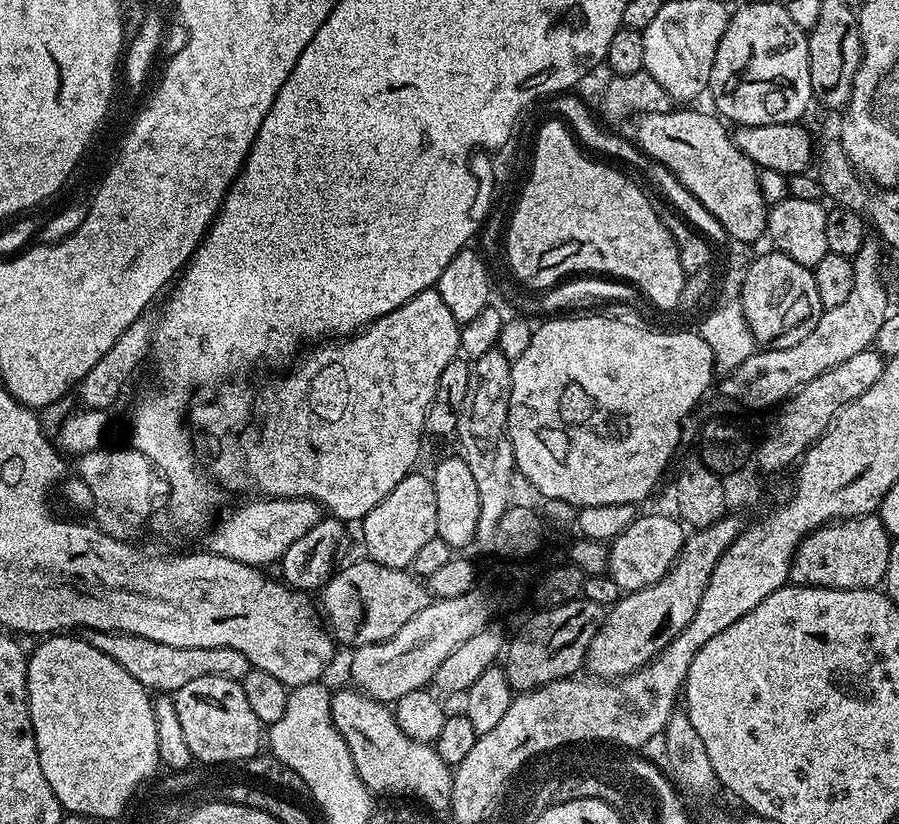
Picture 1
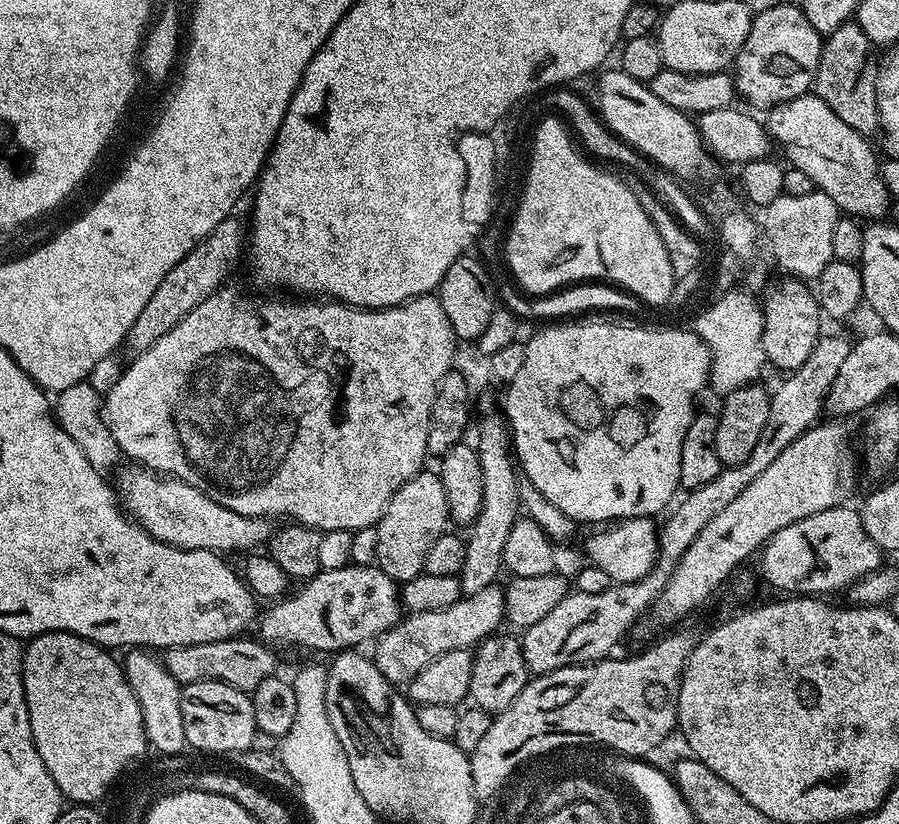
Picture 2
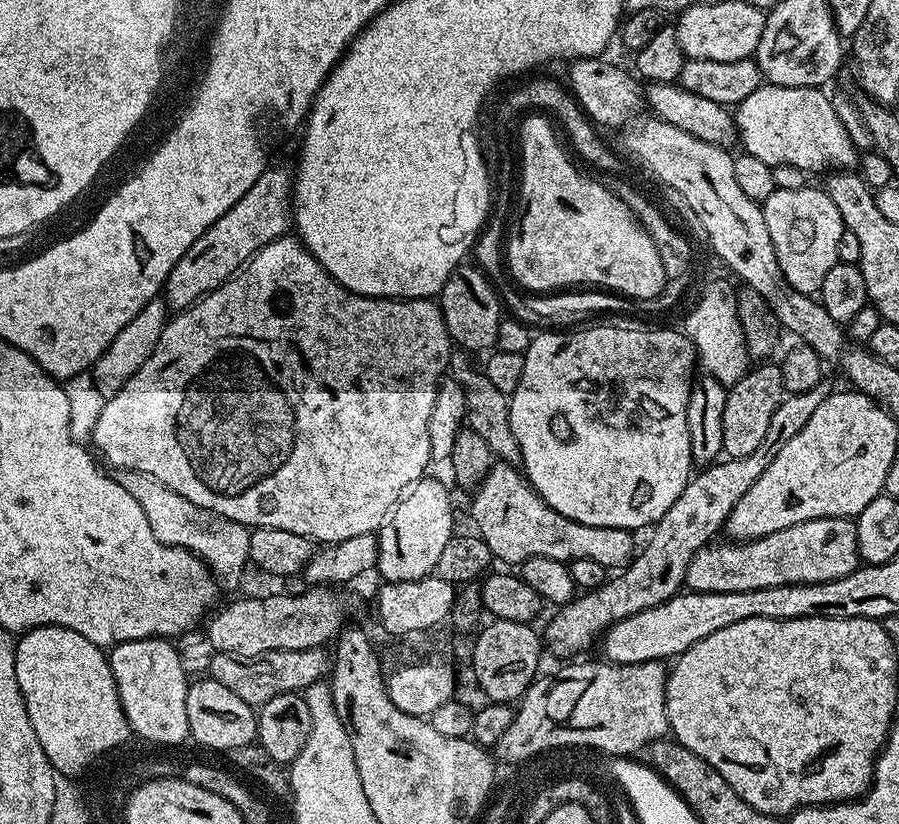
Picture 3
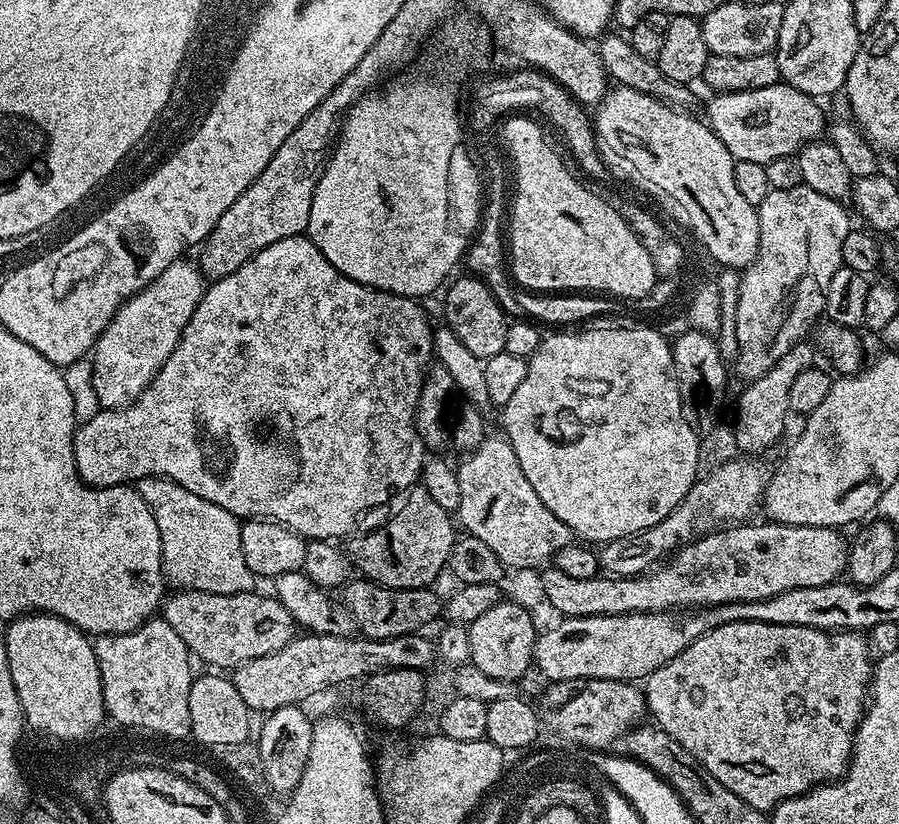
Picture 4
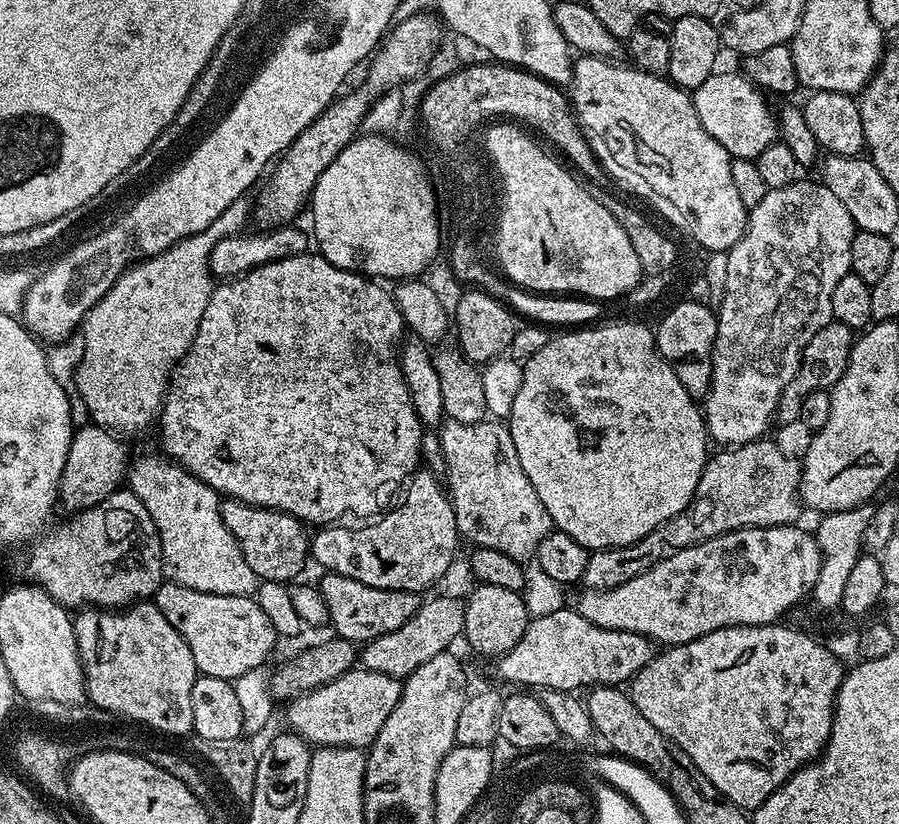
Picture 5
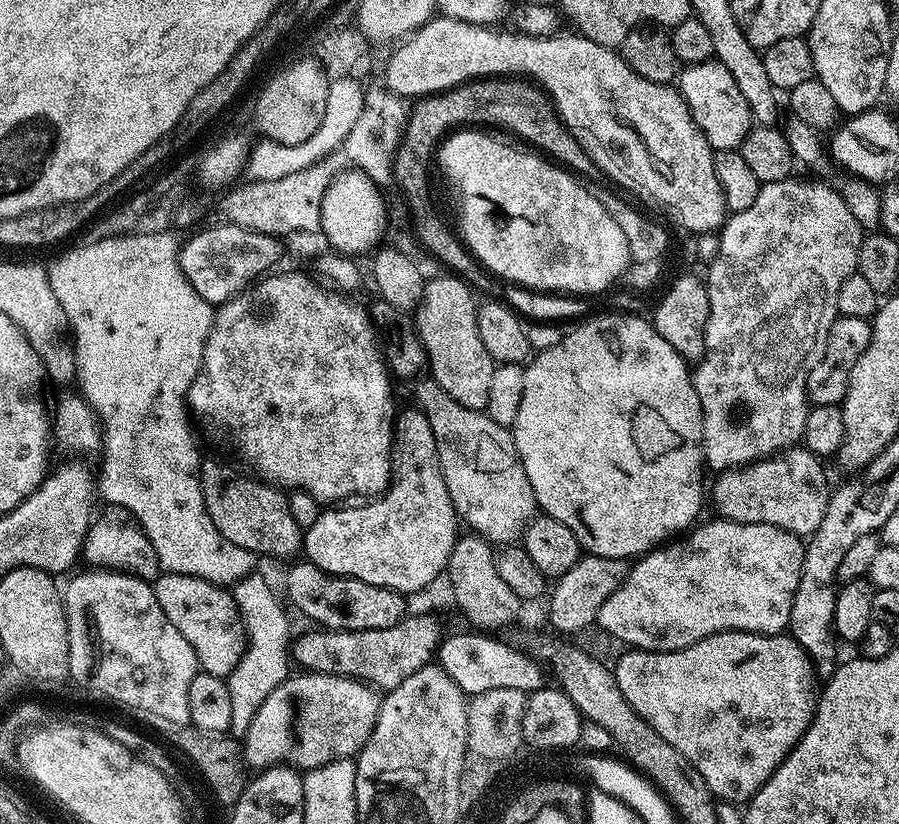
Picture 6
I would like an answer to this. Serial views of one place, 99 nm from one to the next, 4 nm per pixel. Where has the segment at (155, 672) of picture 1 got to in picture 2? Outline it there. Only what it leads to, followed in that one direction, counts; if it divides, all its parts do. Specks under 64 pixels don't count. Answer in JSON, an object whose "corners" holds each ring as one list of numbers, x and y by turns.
{"corners":[[233,638,215,640,214,642,198,642,190,646,174,646,163,649,162,663,166,670,180,685,194,682,226,682,226,686,234,686,239,692,251,694,266,678,277,675,276,656,267,643,259,639]]}

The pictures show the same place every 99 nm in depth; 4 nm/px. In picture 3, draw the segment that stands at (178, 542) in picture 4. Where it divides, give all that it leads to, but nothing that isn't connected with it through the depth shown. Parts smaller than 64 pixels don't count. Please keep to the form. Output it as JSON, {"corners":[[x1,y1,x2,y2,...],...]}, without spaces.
{"corners":[[118,468,115,469,114,475,118,486,123,486,142,507,156,540,166,545,174,545,176,548,191,550,211,569,212,575,221,585,237,584,245,566,250,562,250,530,244,524,225,520,224,517,217,517,213,519,214,522,210,522,209,515,205,511,196,508,188,499,156,482,150,474]]}

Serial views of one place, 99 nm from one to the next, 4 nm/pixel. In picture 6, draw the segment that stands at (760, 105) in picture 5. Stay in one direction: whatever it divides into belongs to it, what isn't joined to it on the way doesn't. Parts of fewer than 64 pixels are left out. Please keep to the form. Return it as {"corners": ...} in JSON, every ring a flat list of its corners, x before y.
{"corners":[[715,58,685,67,678,77,678,91,680,97,686,102,694,122,700,127,700,133,708,139,708,145,713,150,739,149,748,133,754,128,752,111,750,106,746,106,746,98,742,98,742,90,738,90,738,85,734,83,734,77,730,75,730,70,726,70,726,66,722,66,720,61]]}

